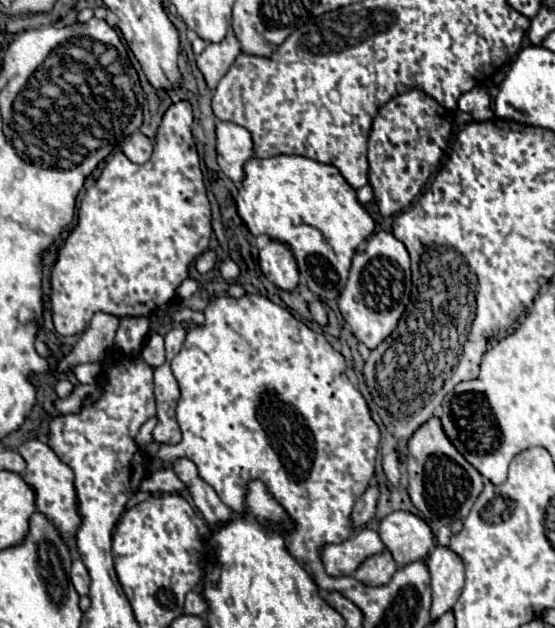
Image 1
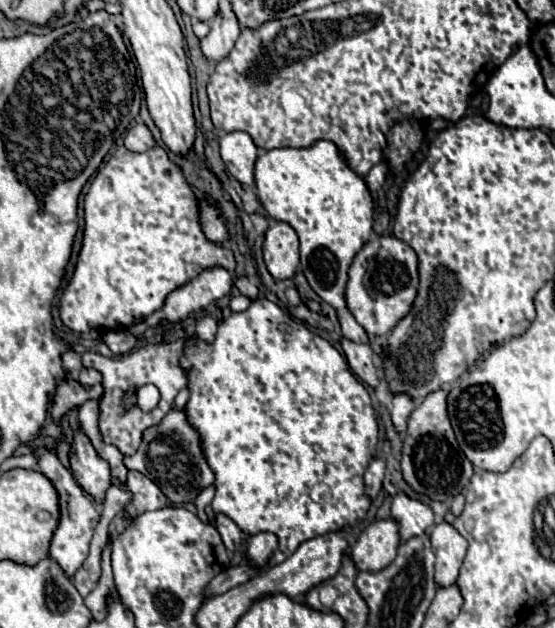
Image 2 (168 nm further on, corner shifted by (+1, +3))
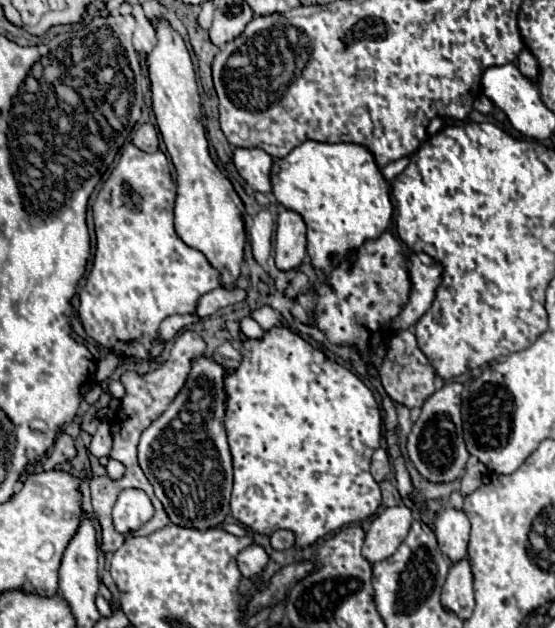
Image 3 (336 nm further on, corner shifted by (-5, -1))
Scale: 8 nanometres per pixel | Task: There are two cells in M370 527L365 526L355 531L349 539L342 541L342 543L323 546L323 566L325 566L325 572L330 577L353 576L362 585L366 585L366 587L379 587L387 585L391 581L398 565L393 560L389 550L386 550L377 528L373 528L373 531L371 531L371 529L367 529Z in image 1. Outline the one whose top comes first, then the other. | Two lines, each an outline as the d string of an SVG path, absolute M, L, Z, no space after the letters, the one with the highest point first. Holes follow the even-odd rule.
M365 526L342 541L323 546L322 560L330 577L353 576L365 560L386 551L377 528Z
M389 550L381 555L375 555L360 565L353 577L366 587L387 585L398 568Z

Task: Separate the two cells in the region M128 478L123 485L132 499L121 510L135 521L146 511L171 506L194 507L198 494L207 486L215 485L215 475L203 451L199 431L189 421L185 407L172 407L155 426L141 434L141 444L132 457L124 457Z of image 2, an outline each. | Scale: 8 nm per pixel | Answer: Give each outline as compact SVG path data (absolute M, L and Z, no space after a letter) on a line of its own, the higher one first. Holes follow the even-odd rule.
M172 407L160 422L146 428L136 453L123 460L126 467L155 482L172 506L194 507L198 494L207 486L215 485L215 475L204 454L202 438L189 421L185 407Z
M128 469L128 478L125 478L123 485L132 494L132 499L125 503L121 510L130 517L130 521L135 521L137 517L146 511L156 511L171 507L171 503L164 497L164 493L159 486L150 478L134 469Z

